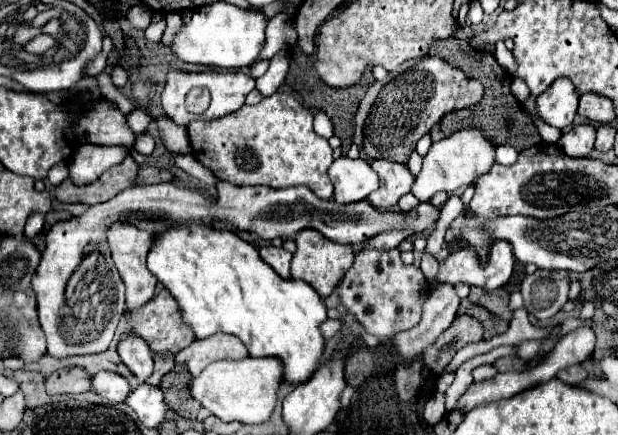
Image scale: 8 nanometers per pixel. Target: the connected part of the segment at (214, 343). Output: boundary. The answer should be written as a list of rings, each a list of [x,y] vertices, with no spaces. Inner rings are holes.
[[[214,335],[206,341],[194,341],[176,355],[178,363],[186,363],[192,375],[200,375],[210,363],[216,361],[240,361],[248,351],[234,335]]]

